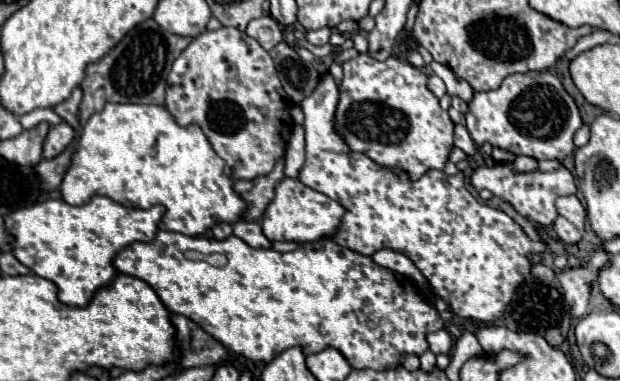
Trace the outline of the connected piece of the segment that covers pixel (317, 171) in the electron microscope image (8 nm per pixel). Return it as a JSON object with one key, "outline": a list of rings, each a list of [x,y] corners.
{"outline":[[[324,73],[318,81],[316,91],[300,105],[306,117],[306,163],[300,169],[298,179],[304,185],[338,201],[346,209],[336,233],[332,235],[332,241],[360,255],[374,255],[380,249],[398,251],[422,271],[436,295],[446,299],[456,315],[482,323],[498,321],[504,313],[504,307],[510,303],[514,289],[530,271],[530,255],[544,251],[544,243],[532,241],[506,213],[478,203],[464,187],[462,173],[448,177],[442,171],[428,171],[428,175],[412,183],[400,173],[376,167],[376,163],[372,163],[372,159],[368,159],[366,155],[348,151],[348,147],[344,147],[344,143],[340,143],[340,137],[332,131],[332,115],[336,111],[336,103],[338,85],[330,73]]]}

